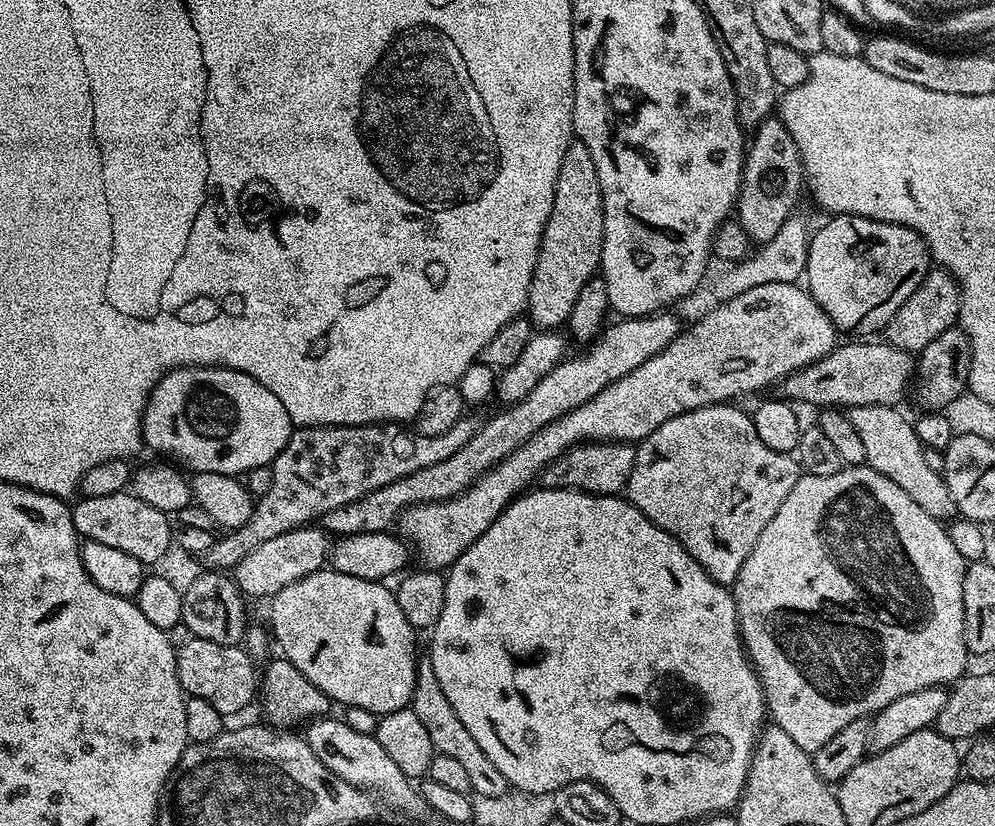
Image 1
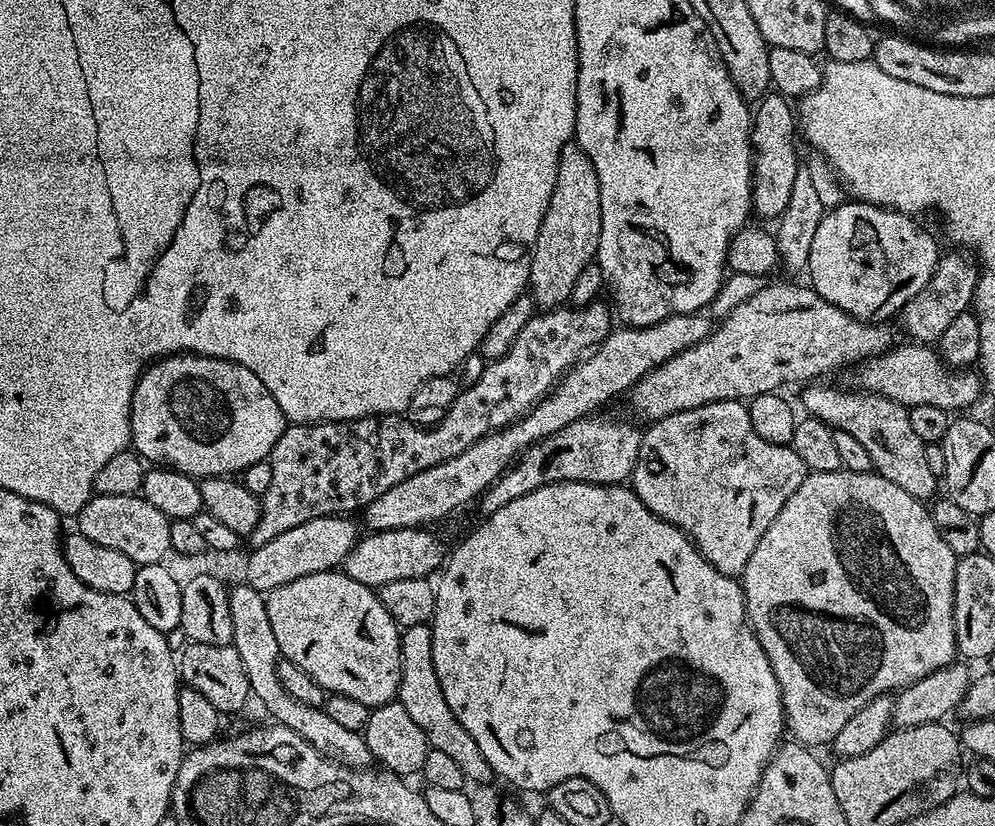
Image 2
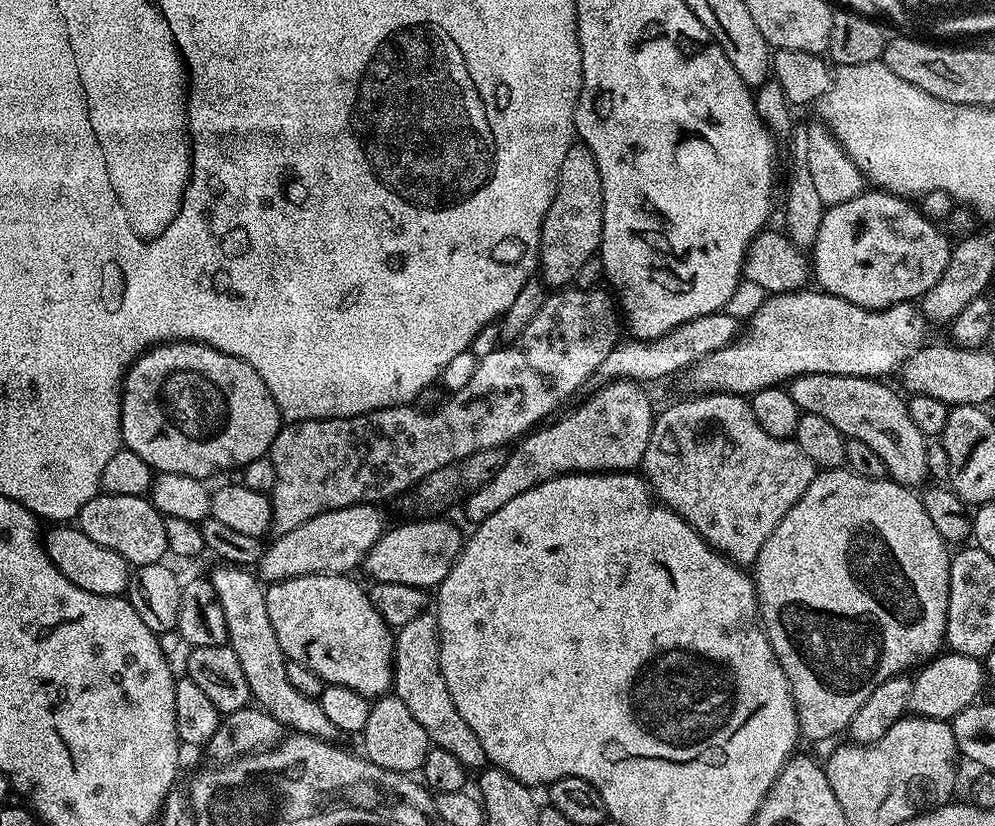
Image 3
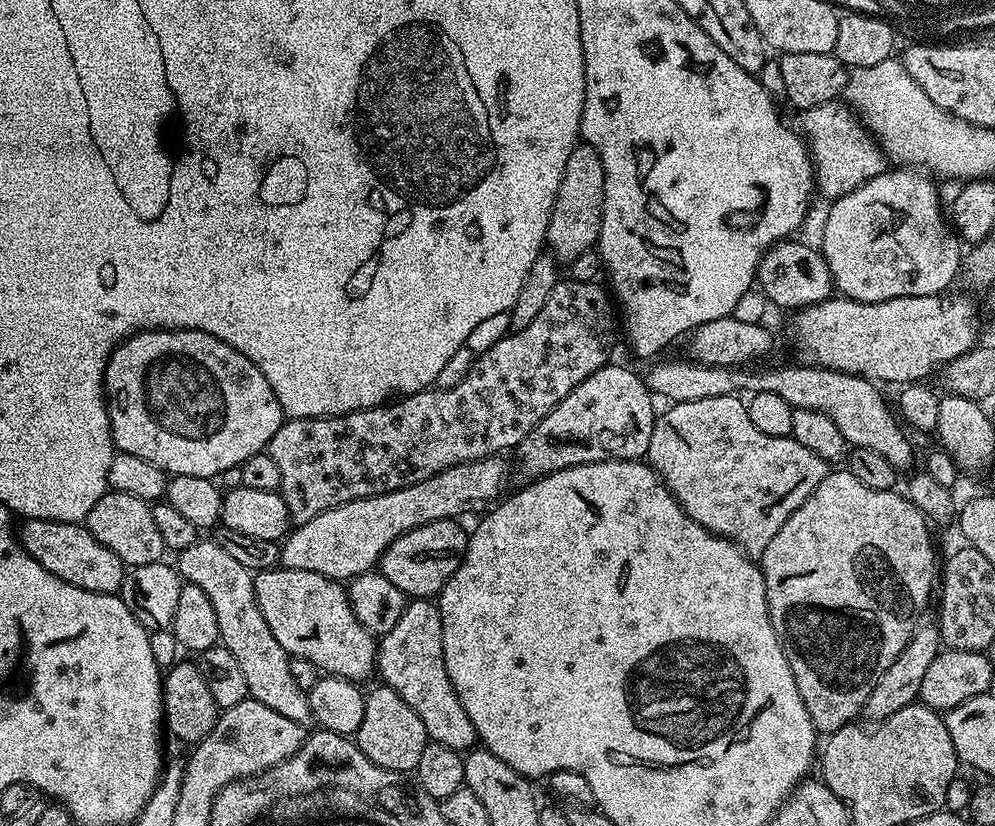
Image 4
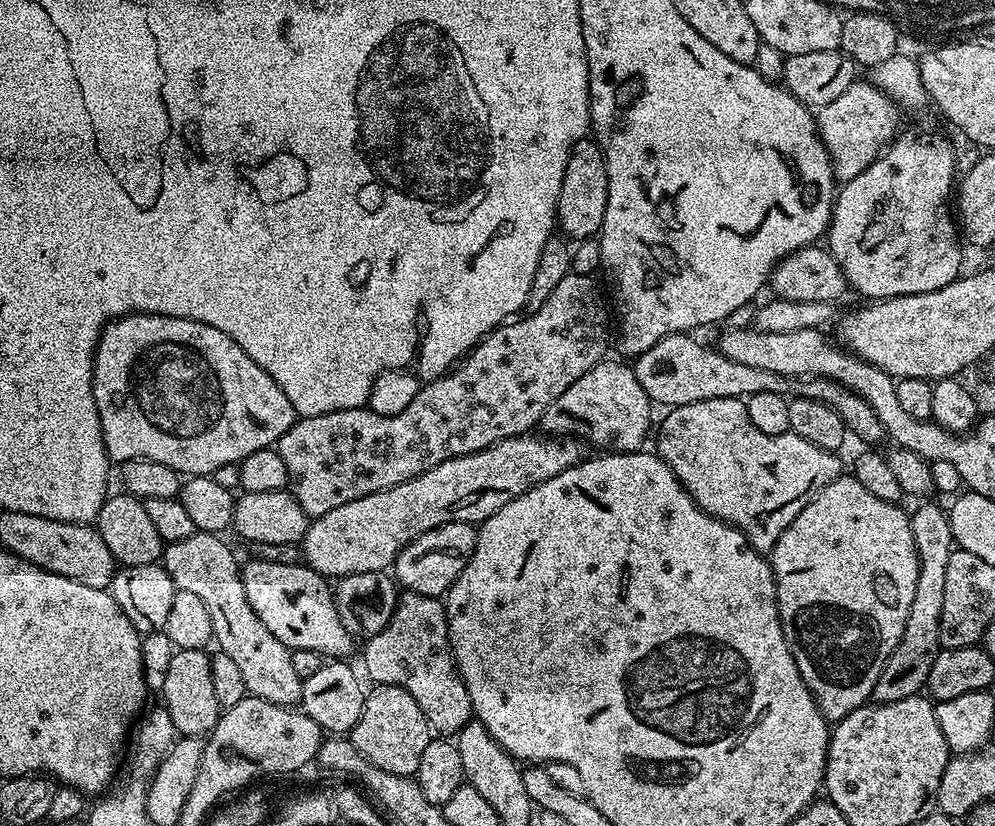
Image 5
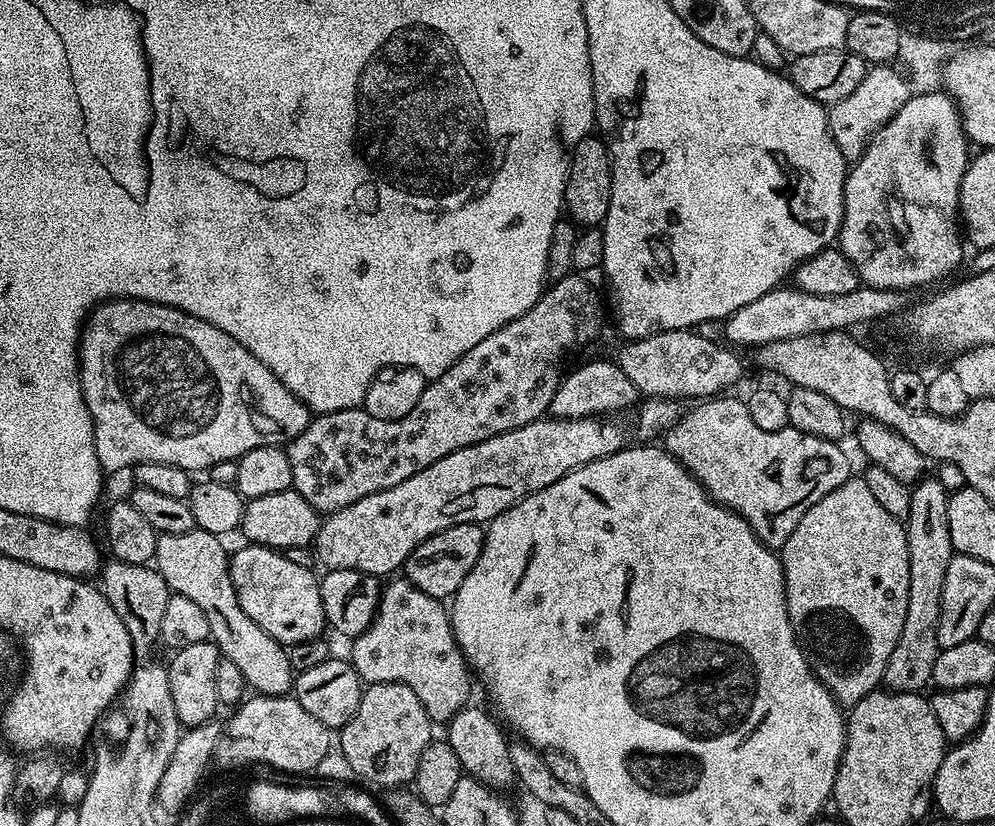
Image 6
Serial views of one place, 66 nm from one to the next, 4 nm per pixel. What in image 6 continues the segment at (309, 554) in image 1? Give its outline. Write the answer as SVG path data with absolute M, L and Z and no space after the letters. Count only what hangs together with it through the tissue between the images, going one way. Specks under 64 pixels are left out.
M648 398L643 403L635 409L632 424L620 420L624 418L541 418L506 434L486 438L486 442L454 450L426 466L426 470L406 478L406 482L325 515L314 541L317 561L328 570L357 568L377 578L391 577L403 569L410 554L426 538L455 524L483 525L529 492L558 482L567 472L592 460L621 452L629 447L631 436L636 442L663 437L682 415L681 405L674 400Z

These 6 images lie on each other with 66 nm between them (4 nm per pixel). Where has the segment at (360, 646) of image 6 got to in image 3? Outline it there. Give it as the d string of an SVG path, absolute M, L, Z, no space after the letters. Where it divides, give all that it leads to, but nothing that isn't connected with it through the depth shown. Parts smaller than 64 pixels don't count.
M424 611L414 622L406 622L395 633L392 650L392 688L410 714L418 718L418 726L426 730L429 745L450 750L458 762L462 762L469 770L480 770L485 767L486 757L482 750L482 742L478 742L474 730L466 726L466 718L458 714L450 699L450 690L446 690L446 678L442 678L440 669L440 631L435 615Z

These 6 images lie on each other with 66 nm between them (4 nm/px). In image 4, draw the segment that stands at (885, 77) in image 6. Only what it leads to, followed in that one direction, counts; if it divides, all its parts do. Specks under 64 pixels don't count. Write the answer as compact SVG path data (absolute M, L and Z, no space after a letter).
M835 100L807 109L803 116L800 128L812 155L814 184L826 200L844 197L885 171L886 158L875 137L849 105Z

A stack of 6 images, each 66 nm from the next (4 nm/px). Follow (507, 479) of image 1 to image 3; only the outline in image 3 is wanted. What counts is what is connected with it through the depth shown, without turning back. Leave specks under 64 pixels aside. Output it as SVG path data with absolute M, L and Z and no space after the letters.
M801 290L799 292L778 292L767 297L764 305L753 314L752 318L747 321L746 327L741 335L737 336L735 341L727 344L722 350L718 350L714 354L710 354L706 358L702 358L691 368L687 369L689 393L692 394L715 394L717 392L728 392L732 396L751 397L753 394L760 394L763 388L772 388L775 384L783 385L790 382L796 376L805 376L806 374L842 374L843 376L871 376L873 378L888 378L888 375L899 373L900 368L908 361L914 353L919 352L925 347L924 340L924 324L926 325L926 317L915 303L905 302L895 304L889 308L879 308L876 312L871 312L869 308L862 306L854 306L854 302L846 302L846 298L838 298L832 296L829 292L823 290Z

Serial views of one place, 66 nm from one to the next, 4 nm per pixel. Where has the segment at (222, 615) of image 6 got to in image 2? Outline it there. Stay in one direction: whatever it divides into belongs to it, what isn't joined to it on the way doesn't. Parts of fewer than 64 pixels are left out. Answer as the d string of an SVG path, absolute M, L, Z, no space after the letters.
M240 582L229 591L230 620L234 626L232 647L238 650L238 658L242 658L242 666L246 669L246 682L249 693L260 699L260 704L273 716L275 723L282 728L294 730L298 738L310 742L314 750L347 768L364 770L373 763L372 751L366 746L363 735L354 730L345 730L339 722L334 722L323 707L306 706L306 702L298 702L286 686L278 678L278 666L281 654L278 650L278 638L274 638L274 629L270 626L270 614L266 614L268 605L265 593L254 590L249 584Z

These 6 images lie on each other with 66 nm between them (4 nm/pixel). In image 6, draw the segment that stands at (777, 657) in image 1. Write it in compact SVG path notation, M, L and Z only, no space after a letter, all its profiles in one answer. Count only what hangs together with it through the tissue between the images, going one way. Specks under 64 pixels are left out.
M850 478L842 486L838 486L838 490L830 490L830 494L826 494L826 498L822 498L818 502L814 502L814 506L810 506L810 510L806 510L806 514L802 514L802 522L798 522L798 526L794 526L794 534L790 534L790 538L786 538L784 547L779 549L778 555L780 557L780 565L784 571L784 589L786 590L786 610L788 611L788 617L792 623L792 629L796 635L796 640L800 644L800 648L804 651L804 657L808 659L808 665L812 668L812 672L817 676L821 682L826 686L828 693L835 698L837 704L841 706L851 706L857 704L863 696L877 691L881 687L884 679L884 671L886 670L886 662L890 662L890 653L894 651L894 642L898 642L898 634L902 634L902 622L906 622L906 606L907 606L907 590L910 588L910 564L908 562L907 554L907 534L905 532L905 525L901 521L896 520L890 515L874 499L874 494L870 494L870 489L866 487L866 482L863 478Z

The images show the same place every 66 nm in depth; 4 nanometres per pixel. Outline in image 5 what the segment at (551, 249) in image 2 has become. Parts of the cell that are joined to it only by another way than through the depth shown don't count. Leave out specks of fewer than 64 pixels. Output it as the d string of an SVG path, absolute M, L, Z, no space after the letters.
M595 139L579 140L566 162L566 174L562 178L562 190L558 194L556 222L559 231L572 242L595 237L602 226L602 218L606 218L607 197L608 179L602 150Z

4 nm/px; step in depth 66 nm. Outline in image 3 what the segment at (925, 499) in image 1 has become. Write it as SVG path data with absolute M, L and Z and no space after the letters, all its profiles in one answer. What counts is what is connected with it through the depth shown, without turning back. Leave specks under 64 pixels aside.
M806 374L794 377L787 388L787 399L793 400L801 413L818 414L818 418L826 418L847 439L870 446L882 458L882 466L886 466L895 484L916 490L929 483L926 470L929 441L910 419L905 397L899 391L896 393L888 382L871 376Z

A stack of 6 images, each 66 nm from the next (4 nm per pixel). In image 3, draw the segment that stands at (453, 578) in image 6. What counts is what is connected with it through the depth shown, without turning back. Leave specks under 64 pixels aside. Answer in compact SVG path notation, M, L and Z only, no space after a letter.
M412 520L397 528L389 527L381 534L378 542L370 546L362 572L377 584L398 582L398 586L432 590L450 574L450 566L454 566L464 542L465 537L448 520Z

